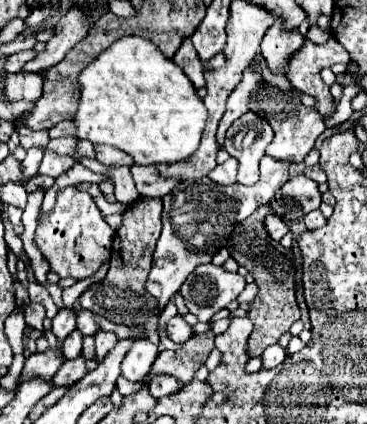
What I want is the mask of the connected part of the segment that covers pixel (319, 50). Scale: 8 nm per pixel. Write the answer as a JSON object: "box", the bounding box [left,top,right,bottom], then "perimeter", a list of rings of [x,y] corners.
{"box":[286,36,348,118],"perimeter":[[[330,36],[326,44],[312,44],[306,40],[306,44],[294,52],[294,56],[290,56],[290,64],[286,66],[286,78],[290,80],[292,88],[314,96],[318,100],[316,110],[324,118],[330,118],[334,114],[336,104],[330,88],[320,78],[320,70],[336,62],[346,62],[344,58],[348,58],[348,54],[338,44],[338,40]]]}

